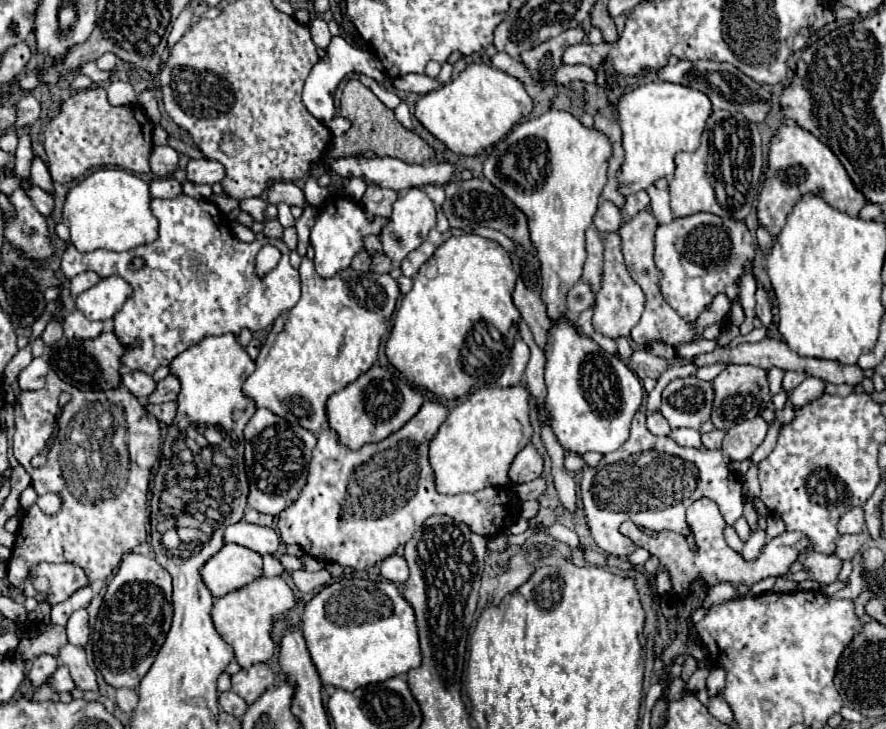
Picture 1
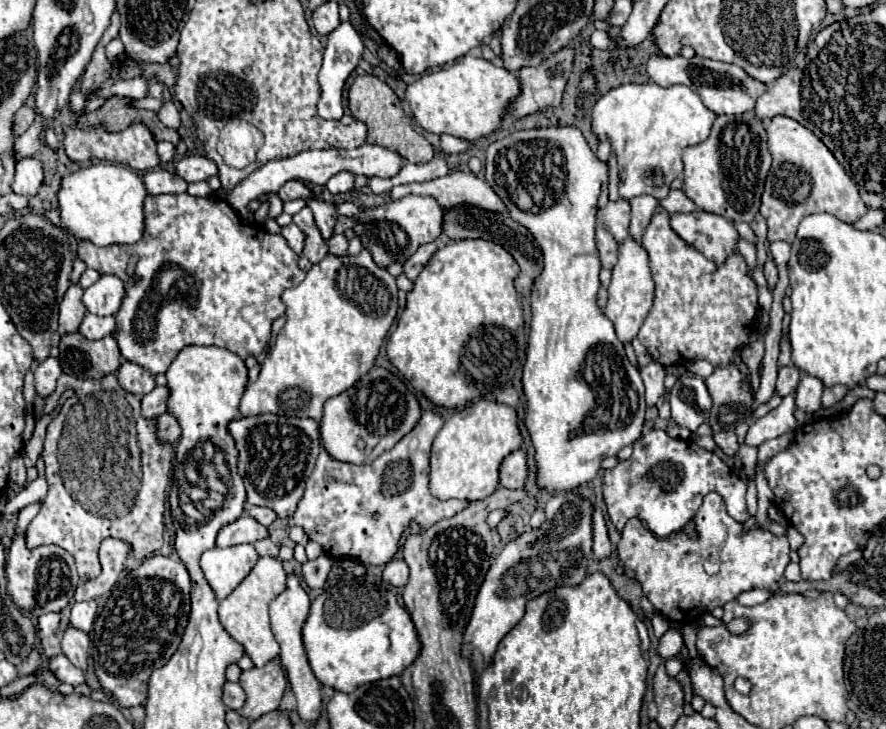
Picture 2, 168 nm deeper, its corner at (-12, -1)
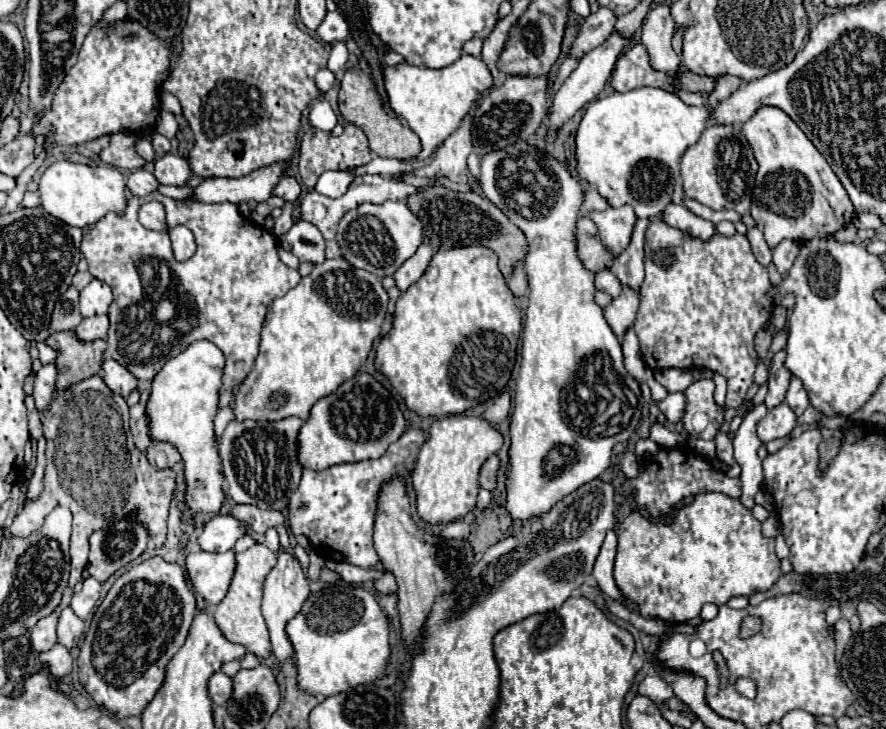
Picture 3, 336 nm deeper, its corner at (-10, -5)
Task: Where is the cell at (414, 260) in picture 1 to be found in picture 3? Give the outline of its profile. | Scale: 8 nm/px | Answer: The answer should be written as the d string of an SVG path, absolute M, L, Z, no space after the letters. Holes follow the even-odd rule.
M422 244L416 254L412 258L408 258L396 272L394 272L394 278L396 278L396 286L404 292L408 290L410 284L414 284L426 270L430 258L432 258L434 250L428 246L428 244Z

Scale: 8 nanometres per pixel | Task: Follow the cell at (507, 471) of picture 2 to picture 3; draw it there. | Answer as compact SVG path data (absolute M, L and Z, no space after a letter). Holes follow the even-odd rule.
M490 456L486 460L486 464L480 470L480 486L486 490L496 490L496 482L498 482L498 470L500 470L500 458L498 456Z

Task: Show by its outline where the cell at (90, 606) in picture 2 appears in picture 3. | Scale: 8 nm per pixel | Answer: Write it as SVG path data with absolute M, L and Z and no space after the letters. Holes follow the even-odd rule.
M86 578L82 590L74 594L70 608L74 610L74 614L76 614L78 618L86 620L86 618L90 616L90 612L94 610L98 598L100 598L100 582L94 580L94 578Z

